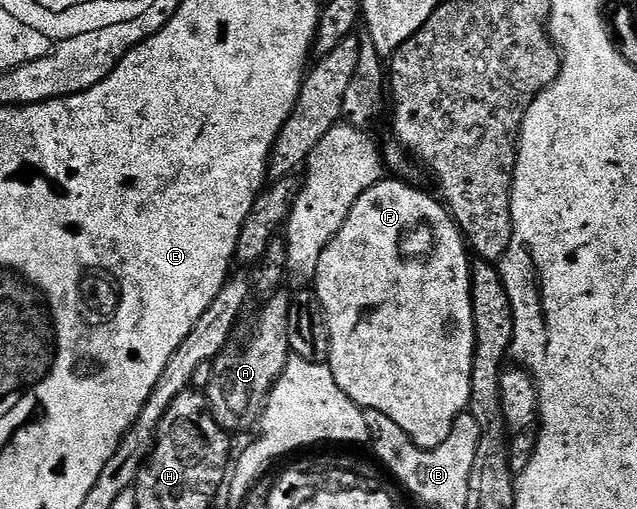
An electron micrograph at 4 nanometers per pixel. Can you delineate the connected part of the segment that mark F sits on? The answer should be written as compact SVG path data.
M380 178L375 185L349 210L349 218L345 218L345 226L337 230L337 234L325 246L321 258L317 262L313 290L319 296L323 311L327 314L327 329L331 335L331 354L329 367L337 378L337 386L345 390L354 404L366 410L372 408L397 422L401 430L418 448L436 448L449 438L455 420L468 411L471 402L471 375L475 358L475 310L471 297L471 266L472 257L469 255L469 244L460 227L455 223L455 217L438 199L434 200L427 192L414 188L414 183L403 178Z

